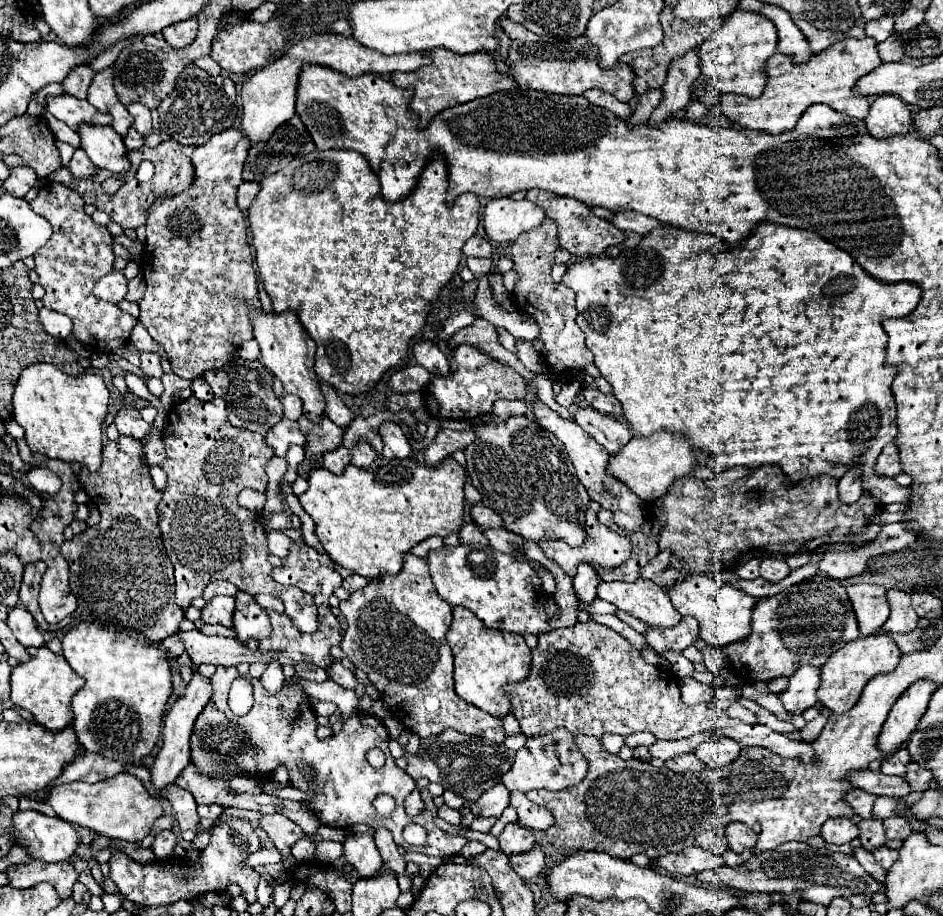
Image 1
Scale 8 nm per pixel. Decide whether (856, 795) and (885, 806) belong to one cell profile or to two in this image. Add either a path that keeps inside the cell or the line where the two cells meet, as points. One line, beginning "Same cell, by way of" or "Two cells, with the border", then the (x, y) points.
Two cells, with the border (875, 818), (875, 815), (872, 813), (872, 809), (876, 800), (876, 796)

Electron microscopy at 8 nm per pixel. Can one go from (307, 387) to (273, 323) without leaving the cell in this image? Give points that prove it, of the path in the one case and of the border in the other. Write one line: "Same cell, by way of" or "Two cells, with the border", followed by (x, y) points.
Same cell, by way of (306, 378)

